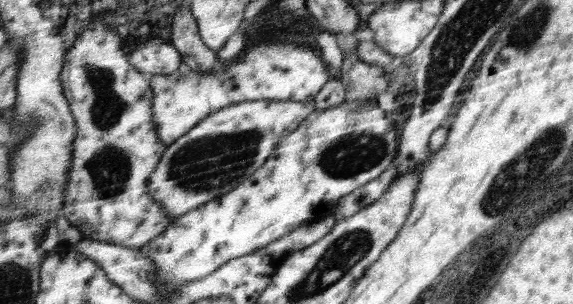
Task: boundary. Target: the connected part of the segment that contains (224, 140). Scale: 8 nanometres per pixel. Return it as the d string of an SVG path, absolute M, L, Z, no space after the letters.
M253 101L237 103L219 110L215 114L202 119L189 133L182 135L177 141L166 148L161 162L155 168L149 180L149 194L158 203L162 204L166 212L176 218L185 215L199 206L205 205L214 199L234 190L245 179L251 178L267 158L278 147L278 143L285 139L292 131L298 129L309 115L314 114L317 105L310 101Z

